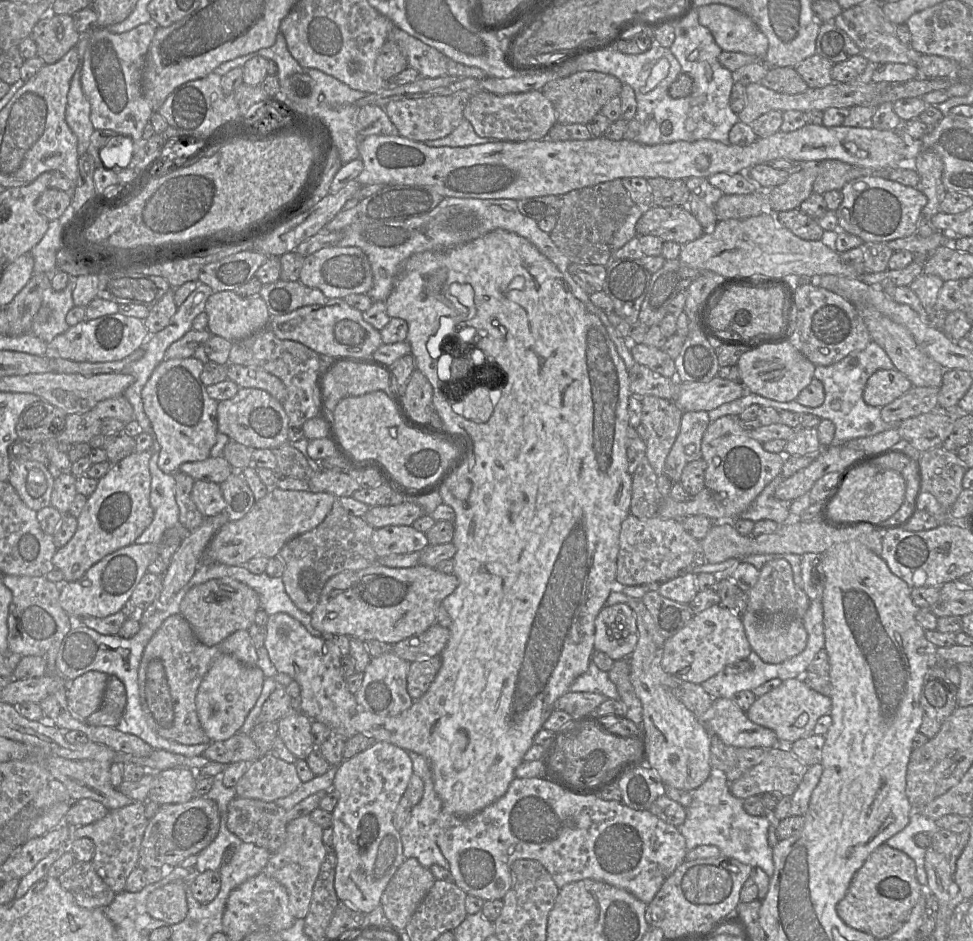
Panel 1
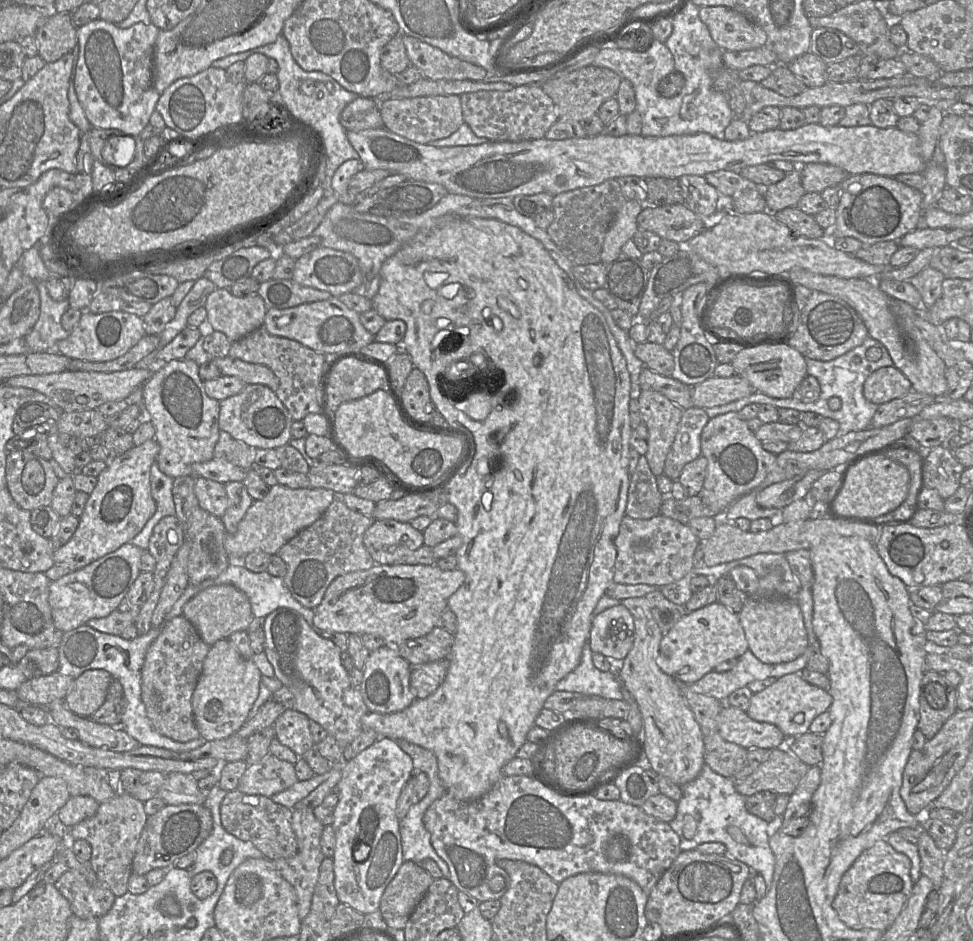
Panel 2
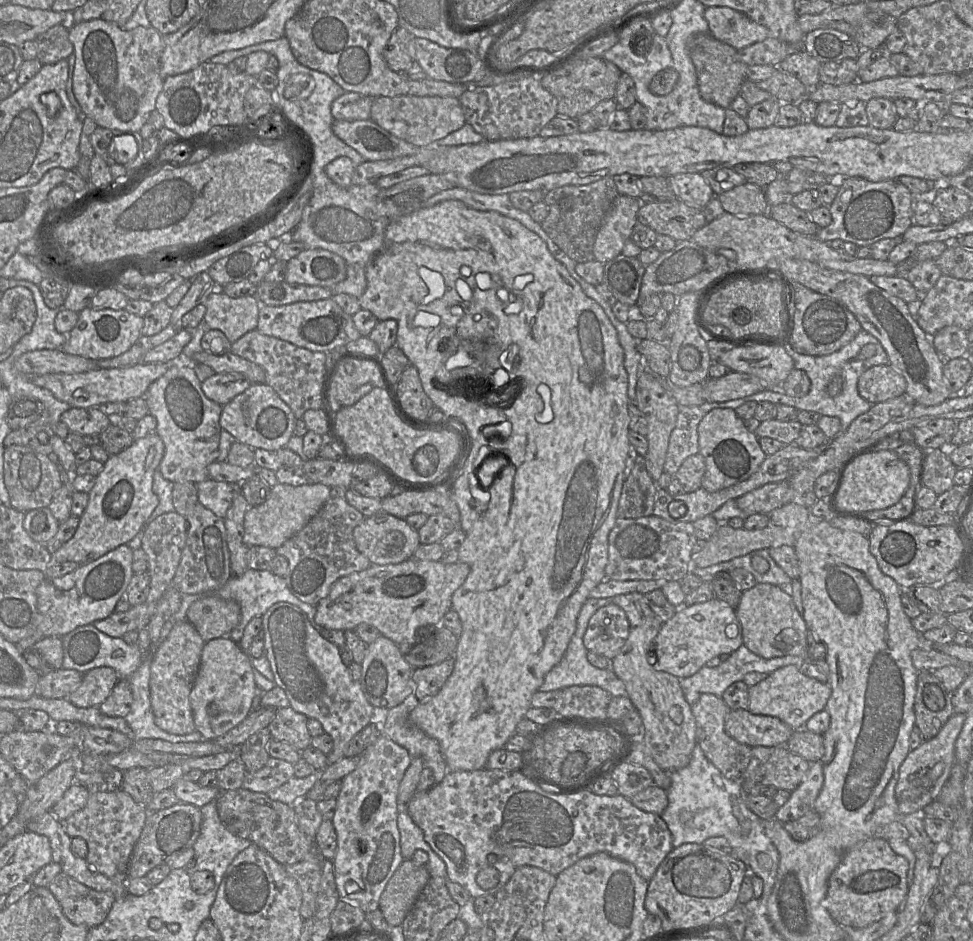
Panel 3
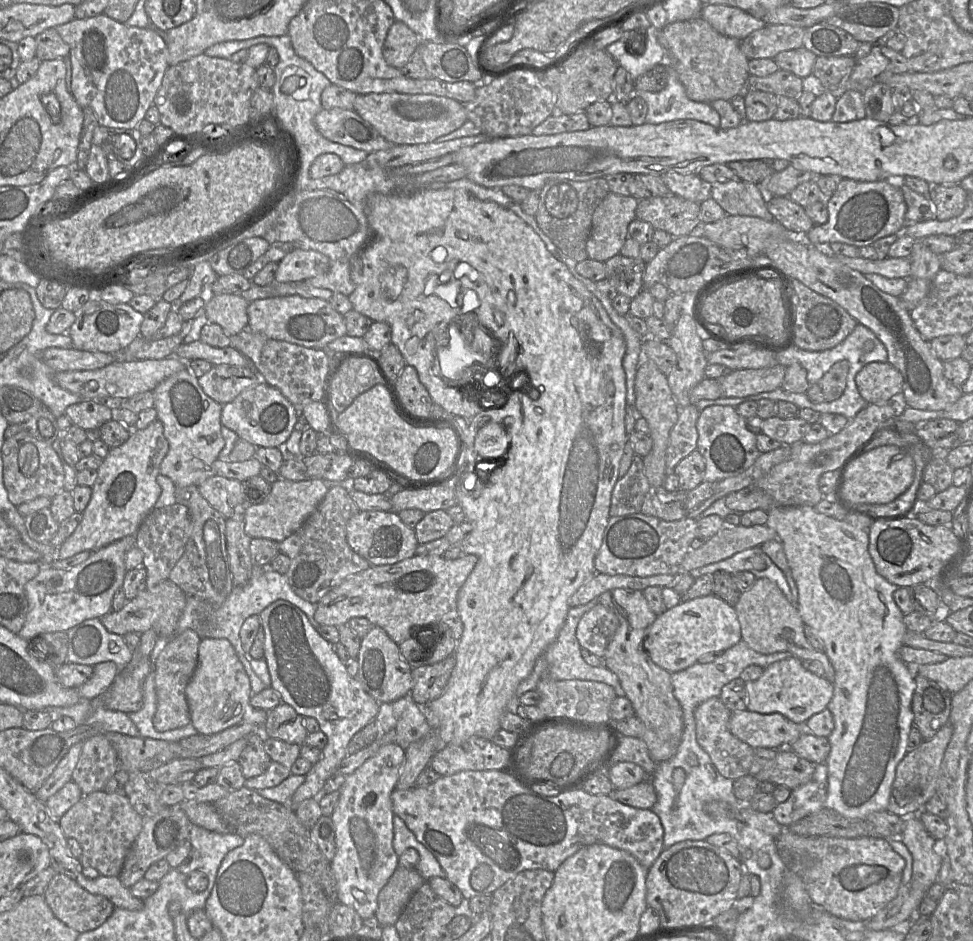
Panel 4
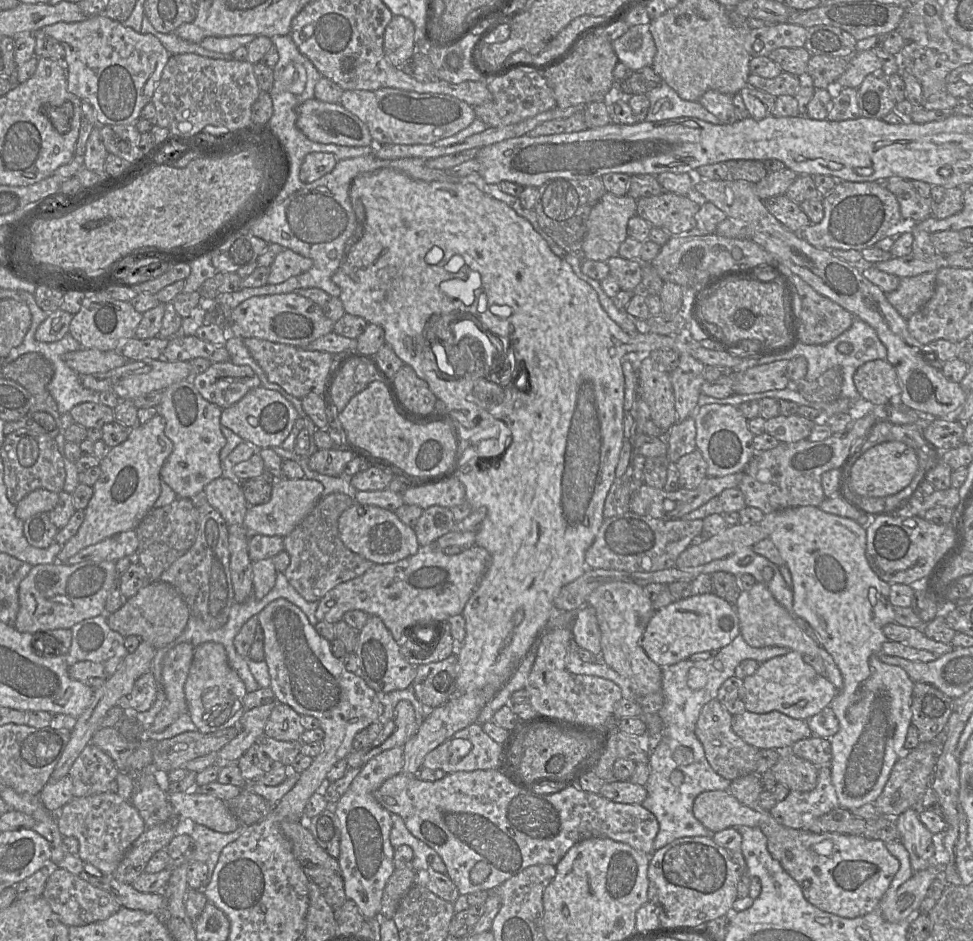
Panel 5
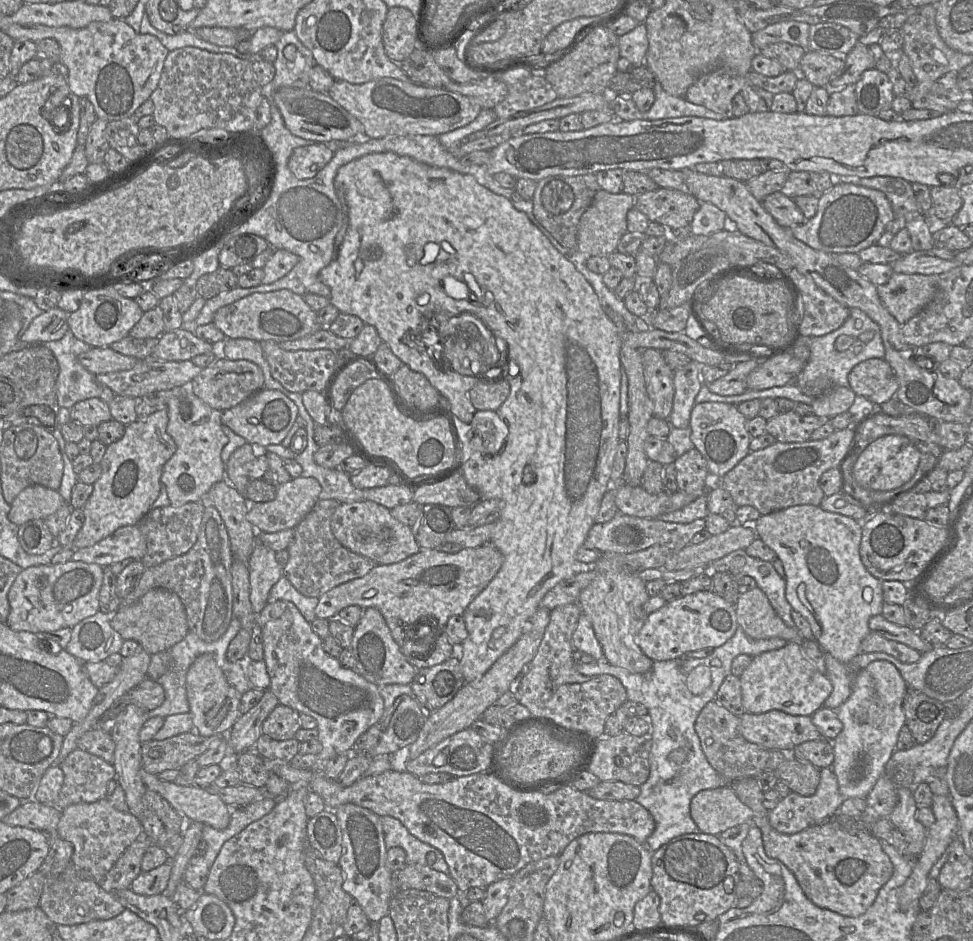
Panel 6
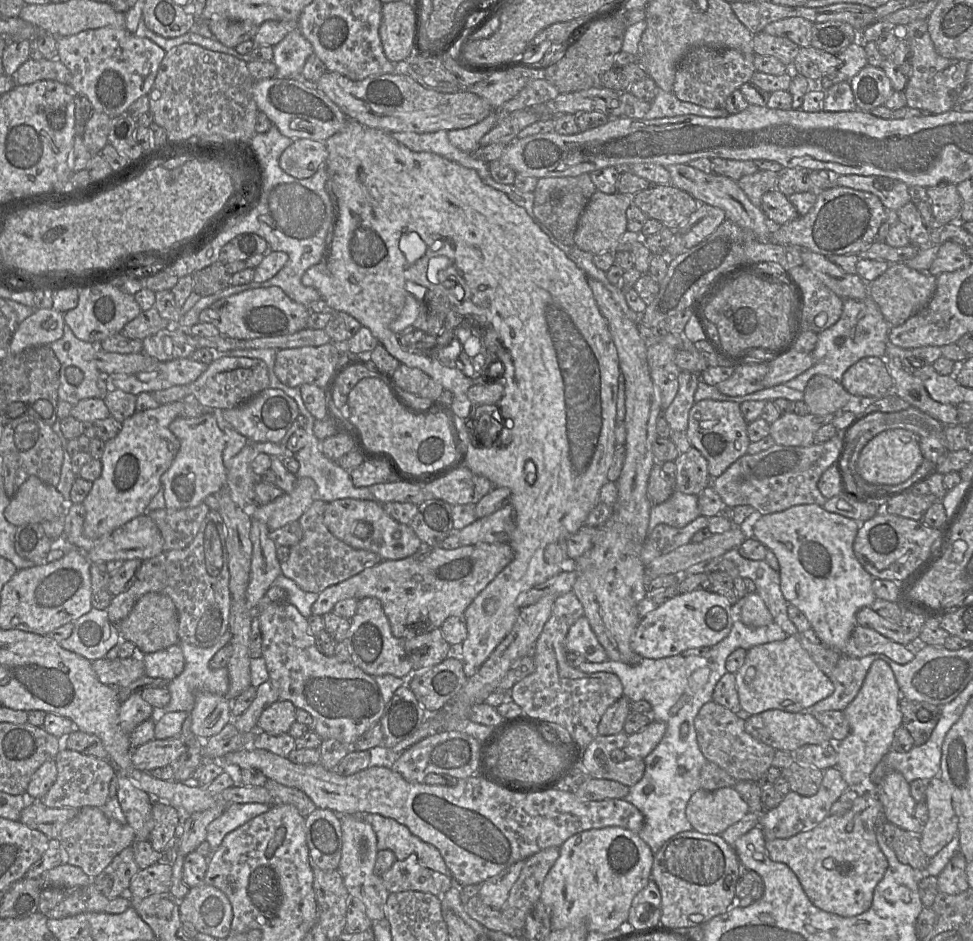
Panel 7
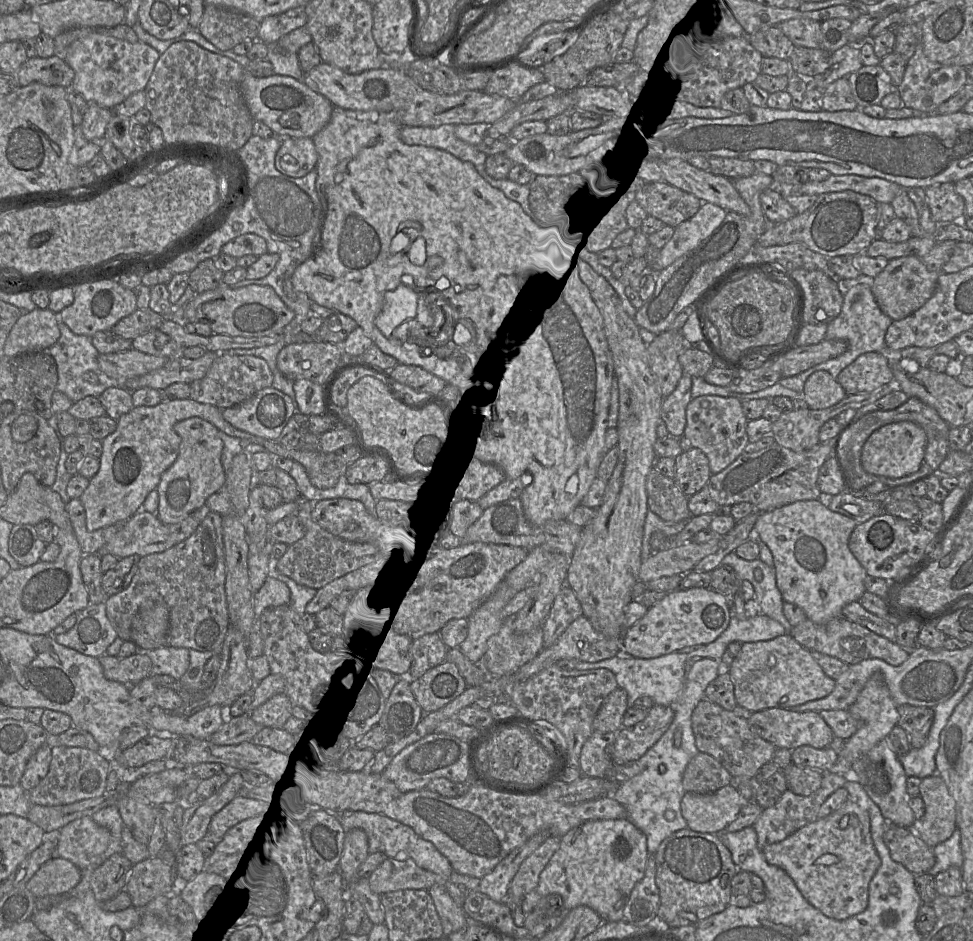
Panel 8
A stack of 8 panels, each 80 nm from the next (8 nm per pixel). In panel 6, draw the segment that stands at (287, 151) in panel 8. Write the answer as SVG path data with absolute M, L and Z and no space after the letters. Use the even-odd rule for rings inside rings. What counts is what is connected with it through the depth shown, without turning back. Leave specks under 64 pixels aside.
M323 142L300 146L293 150L288 167L299 180L313 178L332 159L334 152Z

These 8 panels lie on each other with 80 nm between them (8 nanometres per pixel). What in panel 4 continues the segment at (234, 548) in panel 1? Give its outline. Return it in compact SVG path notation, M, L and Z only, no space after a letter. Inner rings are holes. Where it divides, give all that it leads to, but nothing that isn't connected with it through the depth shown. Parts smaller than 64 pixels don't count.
M279 478L271 484L271 492L261 504L243 508L245 533L251 539L264 538L282 542L304 524L328 490L323 480L317 478L299 482Z

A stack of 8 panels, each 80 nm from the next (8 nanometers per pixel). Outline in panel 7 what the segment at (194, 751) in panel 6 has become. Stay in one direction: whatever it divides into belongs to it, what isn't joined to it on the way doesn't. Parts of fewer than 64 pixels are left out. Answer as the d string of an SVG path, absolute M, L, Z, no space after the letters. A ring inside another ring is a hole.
M182 736L153 739L133 749L130 758L135 769L149 772L156 768L173 766L186 750L186 740Z

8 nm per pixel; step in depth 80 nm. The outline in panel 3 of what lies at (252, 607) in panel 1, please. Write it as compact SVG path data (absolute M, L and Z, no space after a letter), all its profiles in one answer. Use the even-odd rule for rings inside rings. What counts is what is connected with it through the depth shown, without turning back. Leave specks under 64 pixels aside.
M206 597L190 605L187 620L195 627L205 642L229 637L241 619L239 604L221 597Z

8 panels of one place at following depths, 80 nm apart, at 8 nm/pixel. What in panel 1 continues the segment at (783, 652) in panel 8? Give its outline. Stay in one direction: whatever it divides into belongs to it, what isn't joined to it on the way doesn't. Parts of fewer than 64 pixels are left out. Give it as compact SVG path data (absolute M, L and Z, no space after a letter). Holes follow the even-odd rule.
M791 678L782 681L779 686L766 694L757 697L746 715L753 723L774 731L779 744L789 747L796 740L814 733L813 729L817 720L825 714L830 714L830 709L830 697L824 696L808 687L802 678ZM803 713L808 715L808 721L804 726L798 727L796 721Z

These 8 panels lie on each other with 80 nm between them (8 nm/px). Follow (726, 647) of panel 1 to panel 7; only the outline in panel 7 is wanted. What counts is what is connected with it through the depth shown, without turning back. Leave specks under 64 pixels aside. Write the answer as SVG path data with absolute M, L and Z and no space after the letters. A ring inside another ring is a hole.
M710 589L679 593L641 619L632 635L631 647L649 659L680 655L690 648L712 647L728 636L737 618L735 607Z

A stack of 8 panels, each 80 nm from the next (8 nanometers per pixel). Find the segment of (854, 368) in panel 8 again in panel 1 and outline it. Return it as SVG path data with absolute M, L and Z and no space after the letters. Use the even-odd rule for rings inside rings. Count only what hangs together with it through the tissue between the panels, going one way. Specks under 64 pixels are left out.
M897 369L877 370L866 382L863 399L870 406L882 408L912 387L911 381Z

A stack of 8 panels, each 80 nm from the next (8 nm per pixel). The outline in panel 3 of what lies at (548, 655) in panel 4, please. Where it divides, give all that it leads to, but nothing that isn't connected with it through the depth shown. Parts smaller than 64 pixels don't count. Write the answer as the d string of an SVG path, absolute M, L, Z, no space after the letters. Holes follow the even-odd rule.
M612 597L608 598L588 598L583 604L578 618L576 631L573 634L568 647L560 660L545 676L543 684L540 686L540 691L562 690L570 686L598 686L607 691L612 697L627 696L627 691L624 683L610 667L599 669L593 666L587 659L587 649L583 643L583 635L587 629L588 623L592 615L602 606L612 603Z

